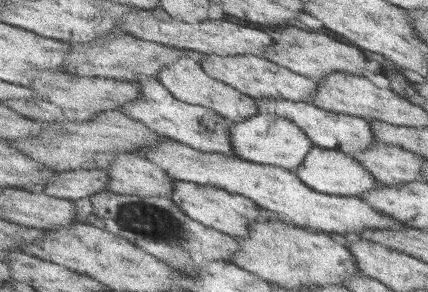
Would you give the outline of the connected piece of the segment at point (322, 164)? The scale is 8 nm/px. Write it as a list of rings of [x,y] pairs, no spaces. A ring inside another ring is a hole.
[[[313,146],[300,167],[295,170],[295,173],[312,190],[329,195],[359,197],[370,189],[381,186],[365,168],[358,164],[355,158],[345,155],[345,152],[340,149],[330,150]]]

